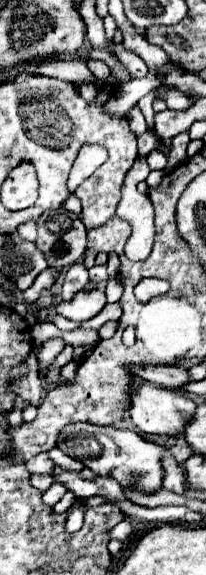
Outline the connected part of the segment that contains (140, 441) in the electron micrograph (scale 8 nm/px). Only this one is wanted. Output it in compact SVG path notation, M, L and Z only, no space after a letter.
M75 423L67 425L63 429L63 435L59 437L59 445L67 439L77 439L77 447L73 447L73 457L81 459L85 467L95 471L103 477L113 477L121 487L141 491L141 493L155 493L163 485L163 467L161 459L167 451L167 447L161 447L157 443L145 441L141 435L129 429L113 429L113 427L97 427L89 423Z

